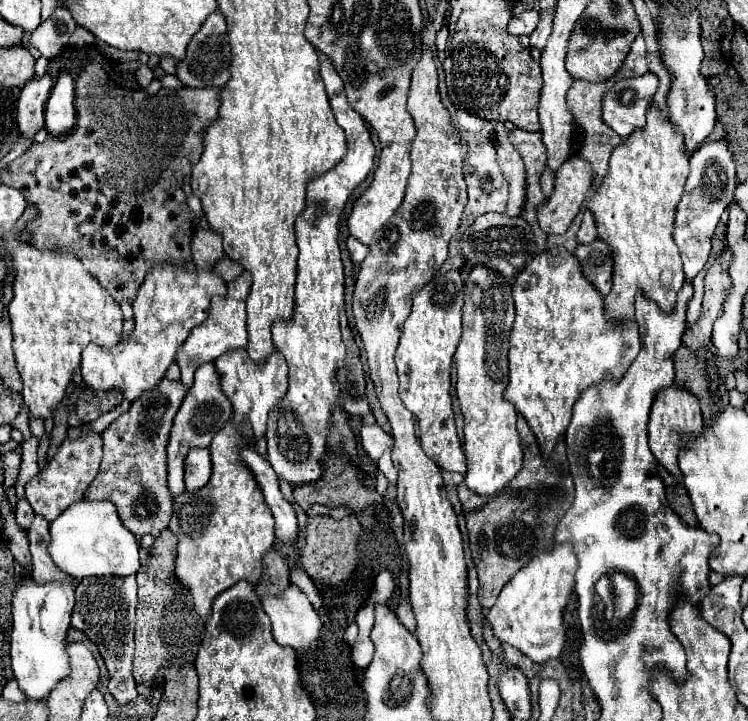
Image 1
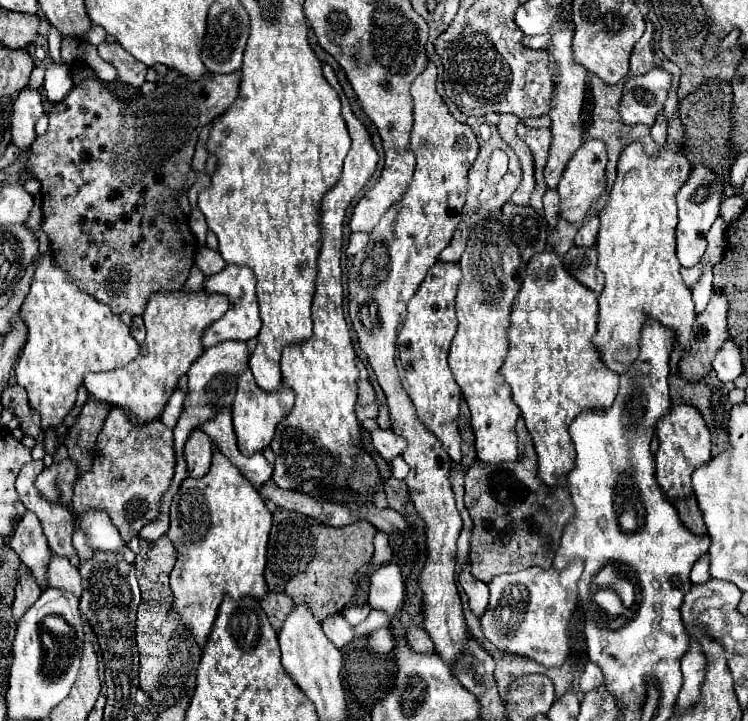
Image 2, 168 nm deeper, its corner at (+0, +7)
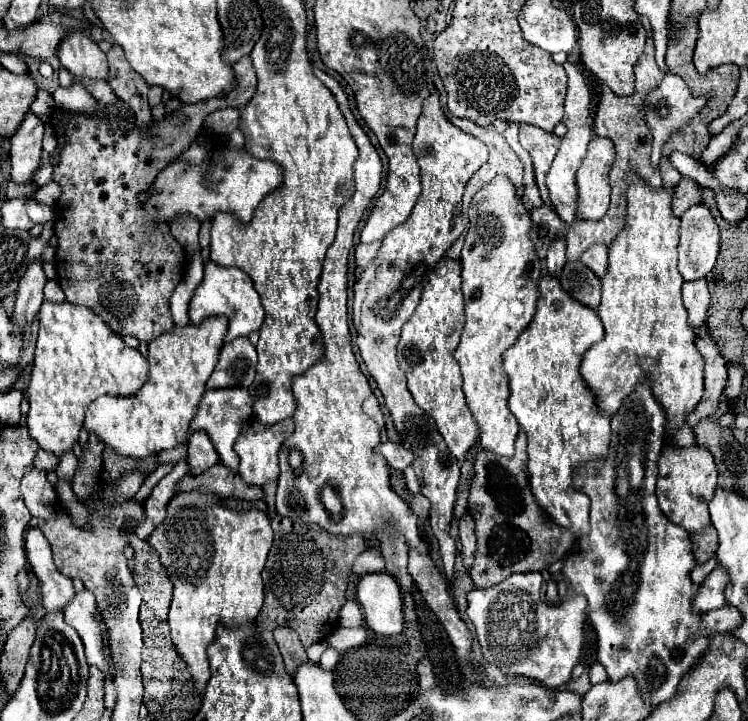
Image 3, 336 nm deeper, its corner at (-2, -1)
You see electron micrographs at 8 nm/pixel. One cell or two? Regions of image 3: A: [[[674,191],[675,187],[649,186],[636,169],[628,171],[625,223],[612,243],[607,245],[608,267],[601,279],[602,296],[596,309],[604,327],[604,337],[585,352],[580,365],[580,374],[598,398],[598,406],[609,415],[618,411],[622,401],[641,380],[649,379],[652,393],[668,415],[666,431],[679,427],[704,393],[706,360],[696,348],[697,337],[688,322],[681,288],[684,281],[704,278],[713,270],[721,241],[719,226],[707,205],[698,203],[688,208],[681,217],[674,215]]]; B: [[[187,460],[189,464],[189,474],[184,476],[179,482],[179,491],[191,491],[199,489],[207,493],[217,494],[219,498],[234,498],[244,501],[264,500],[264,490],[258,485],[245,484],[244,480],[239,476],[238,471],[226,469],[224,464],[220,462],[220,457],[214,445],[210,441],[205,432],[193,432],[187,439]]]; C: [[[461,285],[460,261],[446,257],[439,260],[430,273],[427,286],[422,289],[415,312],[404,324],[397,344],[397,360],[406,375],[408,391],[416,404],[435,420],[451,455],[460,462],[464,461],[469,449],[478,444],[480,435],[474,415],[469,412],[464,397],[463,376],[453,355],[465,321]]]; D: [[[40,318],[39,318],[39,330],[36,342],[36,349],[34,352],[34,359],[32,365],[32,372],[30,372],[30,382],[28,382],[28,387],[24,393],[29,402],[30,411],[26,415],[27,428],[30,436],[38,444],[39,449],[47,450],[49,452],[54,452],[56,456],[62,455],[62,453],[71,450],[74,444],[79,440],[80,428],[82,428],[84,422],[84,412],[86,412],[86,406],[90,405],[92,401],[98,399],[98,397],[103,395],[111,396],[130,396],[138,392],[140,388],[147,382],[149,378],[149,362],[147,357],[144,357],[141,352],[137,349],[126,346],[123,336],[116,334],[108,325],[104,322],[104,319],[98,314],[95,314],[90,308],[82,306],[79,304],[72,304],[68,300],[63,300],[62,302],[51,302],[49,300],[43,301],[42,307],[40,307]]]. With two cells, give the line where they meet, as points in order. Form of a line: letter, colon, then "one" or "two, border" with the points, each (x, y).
A: two, border (681, 217), (676, 249), (676, 266), (684, 280)
B: two, border (219, 462), (197, 475), (191, 475), (189, 472)
C: one
D: one

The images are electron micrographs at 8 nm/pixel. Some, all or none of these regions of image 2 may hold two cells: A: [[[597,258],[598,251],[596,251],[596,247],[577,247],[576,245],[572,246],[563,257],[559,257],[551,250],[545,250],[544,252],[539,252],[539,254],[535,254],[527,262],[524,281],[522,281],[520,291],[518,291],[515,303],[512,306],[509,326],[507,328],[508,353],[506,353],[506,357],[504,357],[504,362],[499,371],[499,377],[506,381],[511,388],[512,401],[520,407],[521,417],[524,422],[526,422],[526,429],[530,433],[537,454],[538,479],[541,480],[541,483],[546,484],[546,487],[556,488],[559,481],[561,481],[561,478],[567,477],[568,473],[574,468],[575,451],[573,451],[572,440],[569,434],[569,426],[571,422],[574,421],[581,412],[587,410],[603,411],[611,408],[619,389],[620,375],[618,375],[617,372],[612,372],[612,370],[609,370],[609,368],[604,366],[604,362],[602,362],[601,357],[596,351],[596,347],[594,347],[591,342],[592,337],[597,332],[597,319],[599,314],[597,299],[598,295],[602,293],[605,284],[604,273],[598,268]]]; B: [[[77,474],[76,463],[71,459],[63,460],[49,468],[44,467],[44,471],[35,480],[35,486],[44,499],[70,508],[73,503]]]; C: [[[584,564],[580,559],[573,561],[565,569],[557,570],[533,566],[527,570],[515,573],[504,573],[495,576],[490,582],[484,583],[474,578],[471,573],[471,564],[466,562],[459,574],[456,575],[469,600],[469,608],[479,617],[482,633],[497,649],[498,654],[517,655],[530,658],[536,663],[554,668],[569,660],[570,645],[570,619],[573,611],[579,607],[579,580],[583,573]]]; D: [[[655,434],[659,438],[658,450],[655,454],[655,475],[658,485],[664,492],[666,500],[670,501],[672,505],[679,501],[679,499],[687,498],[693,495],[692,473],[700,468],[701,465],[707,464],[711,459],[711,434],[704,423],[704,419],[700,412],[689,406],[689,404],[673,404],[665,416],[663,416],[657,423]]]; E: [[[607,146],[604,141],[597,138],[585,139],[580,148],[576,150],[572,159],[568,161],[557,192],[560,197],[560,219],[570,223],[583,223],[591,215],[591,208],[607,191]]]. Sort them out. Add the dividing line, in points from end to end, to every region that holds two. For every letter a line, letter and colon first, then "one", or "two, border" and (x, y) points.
A: two, border (561, 257), (560, 259), (565, 270), (597, 295)
B: one
C: two, border (487, 583), (487, 605), (480, 617)
D: one
E: one

